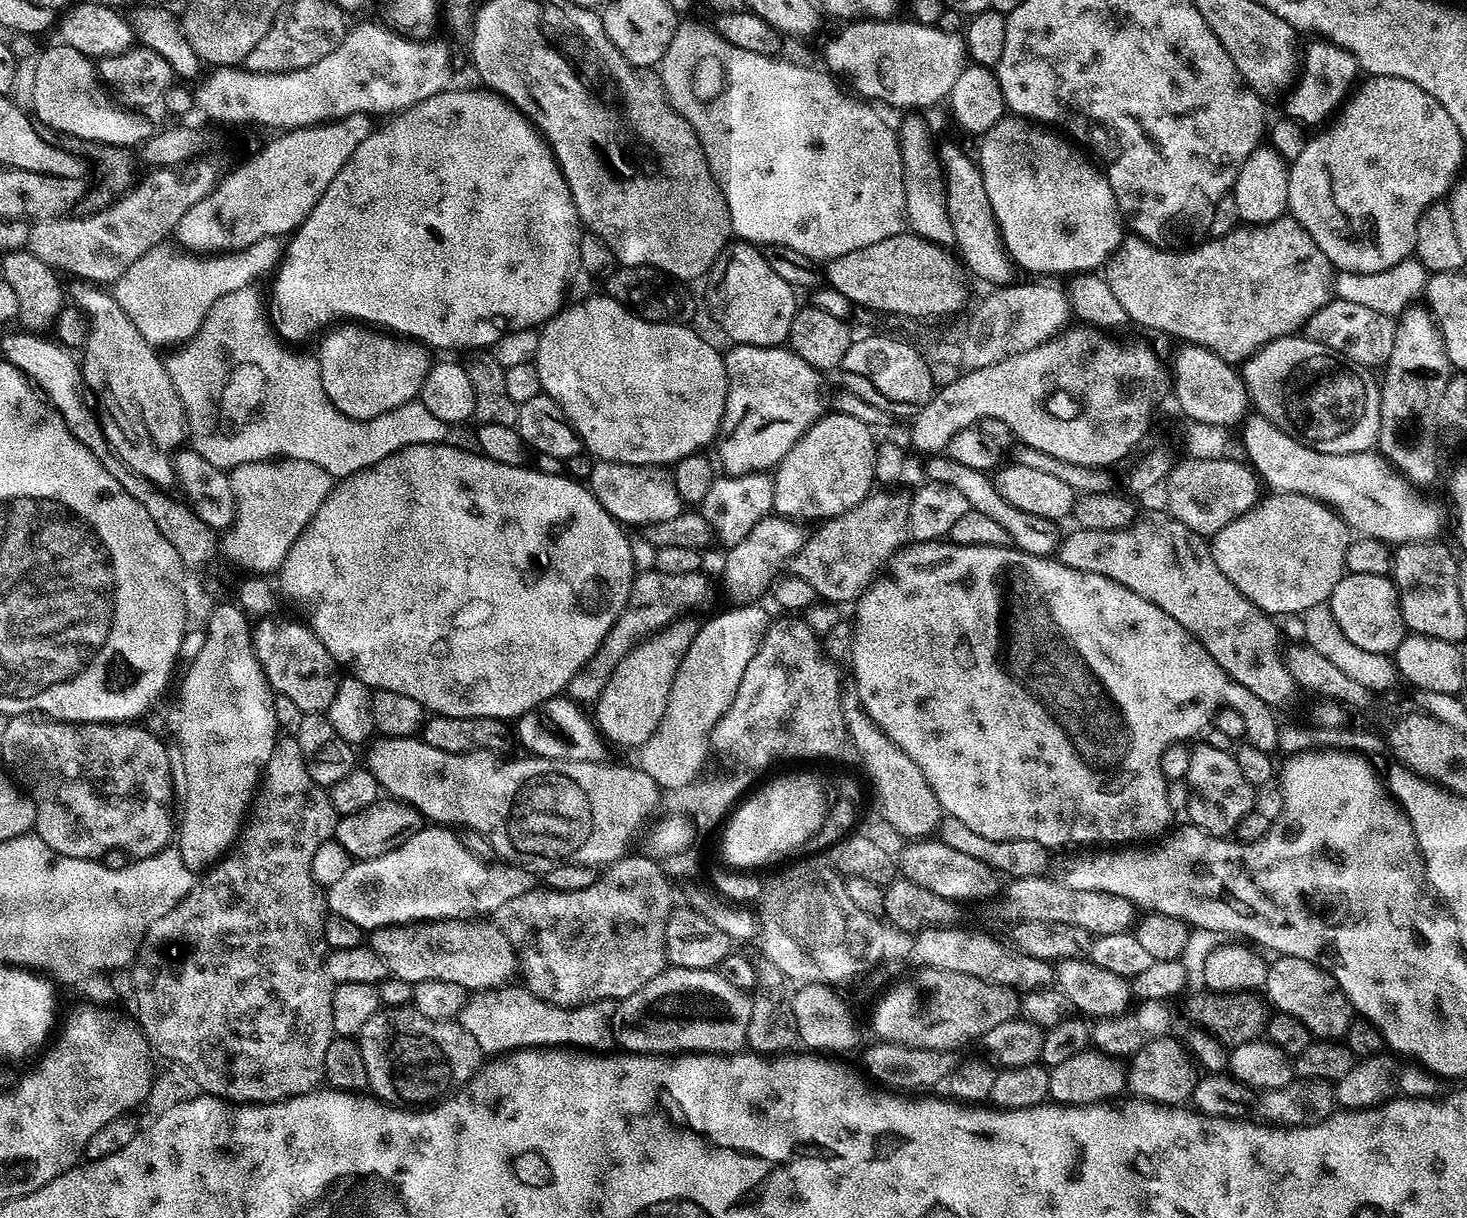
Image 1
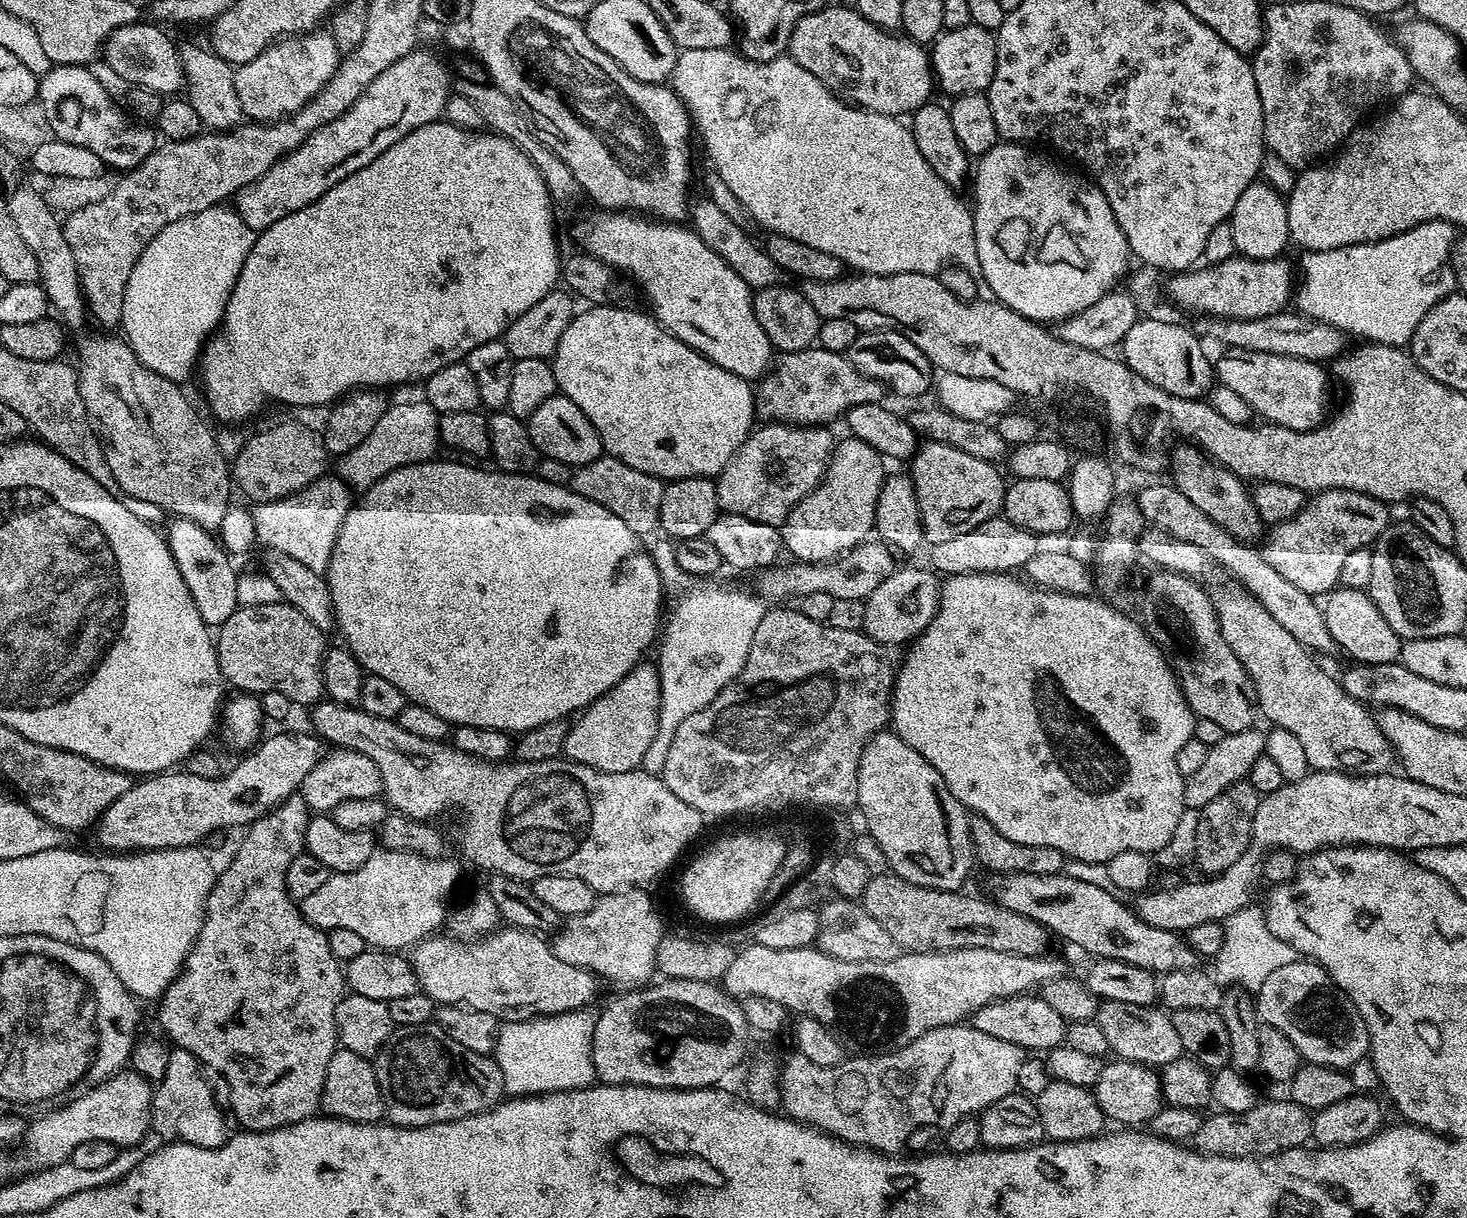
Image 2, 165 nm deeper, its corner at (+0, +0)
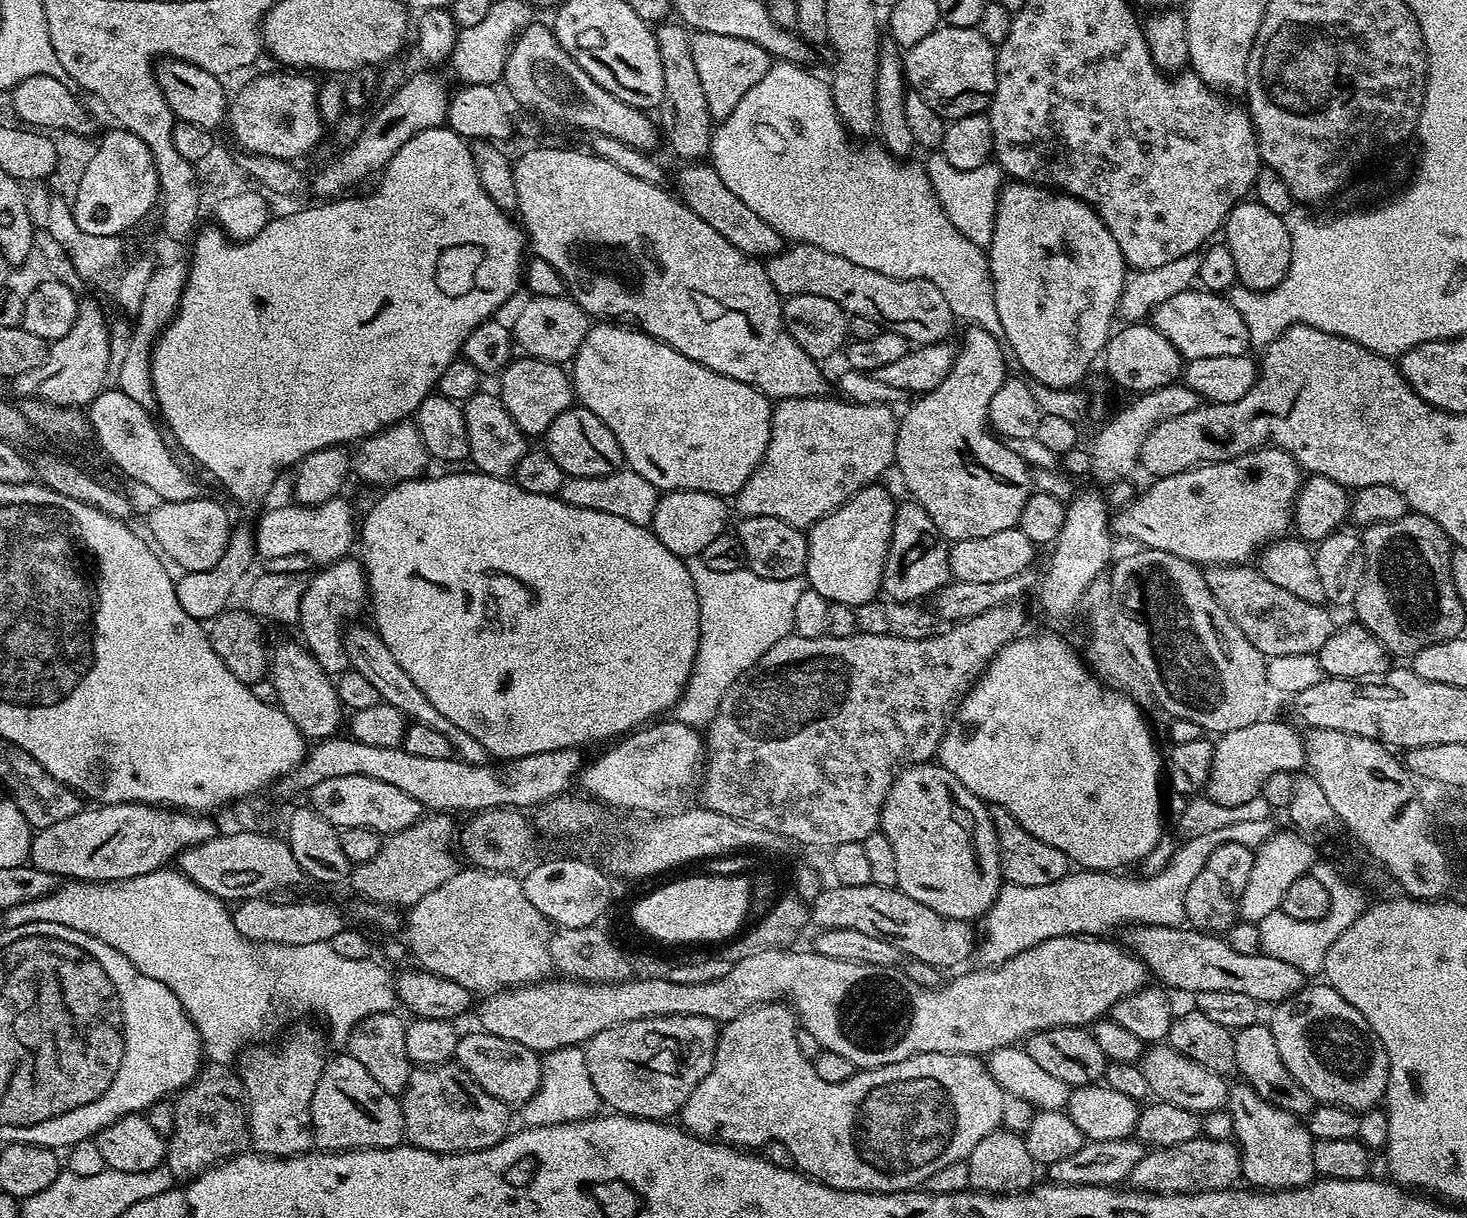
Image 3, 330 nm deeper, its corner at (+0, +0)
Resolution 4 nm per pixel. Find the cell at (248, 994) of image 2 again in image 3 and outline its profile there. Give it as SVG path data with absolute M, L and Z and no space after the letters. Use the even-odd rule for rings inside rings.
M300 1028L293 1036L286 1037L277 1048L252 1048L246 1052L239 1057L241 1060L238 1076L244 1081L251 1147L262 1156L301 1156L303 1152L313 1151L310 1102L314 1098L314 1089L318 1086L318 1078L322 1078L326 1063L323 1038L316 1032L307 1032L306 1029Z

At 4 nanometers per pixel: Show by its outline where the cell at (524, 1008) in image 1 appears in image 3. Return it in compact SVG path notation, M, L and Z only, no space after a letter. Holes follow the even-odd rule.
M559 1048L547 1053L542 1060L540 1085L529 1100L519 1105L518 1116L529 1128L569 1124L575 1120L588 1120L601 1111L602 1101L594 1082L590 1082L590 1070L586 1070L584 1048Z

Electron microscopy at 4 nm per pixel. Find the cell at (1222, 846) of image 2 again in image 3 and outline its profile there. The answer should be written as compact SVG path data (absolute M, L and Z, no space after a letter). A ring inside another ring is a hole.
M1226 842L1218 846L1206 858L1206 866L1190 882L1190 890L1186 890L1186 902L1182 912L1191 927L1213 934L1227 933L1238 920L1238 909L1242 890L1246 890L1246 882L1250 879L1250 866L1254 866L1255 851L1237 842Z

